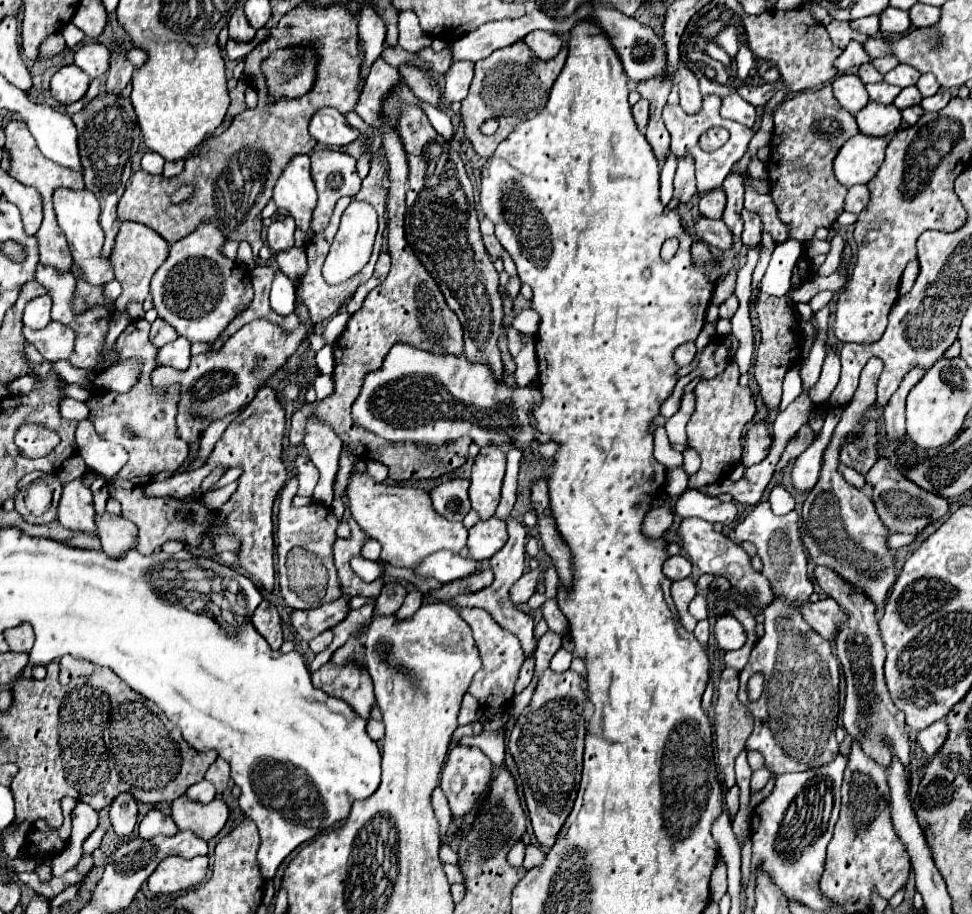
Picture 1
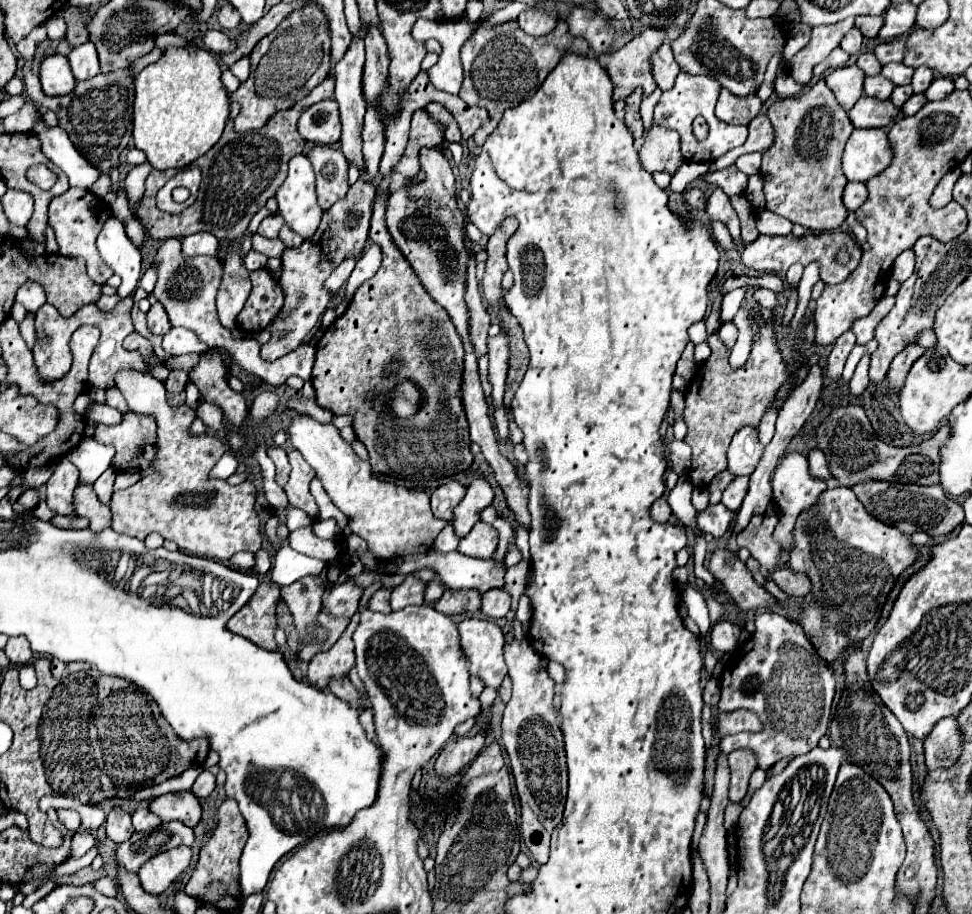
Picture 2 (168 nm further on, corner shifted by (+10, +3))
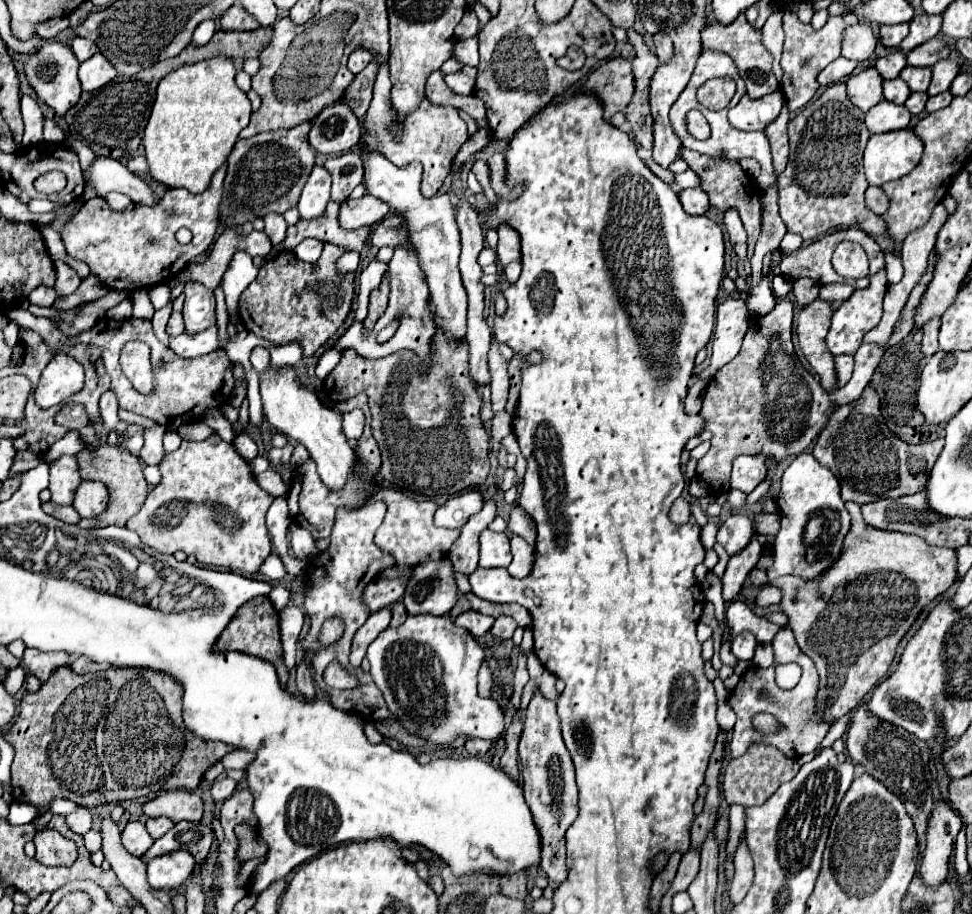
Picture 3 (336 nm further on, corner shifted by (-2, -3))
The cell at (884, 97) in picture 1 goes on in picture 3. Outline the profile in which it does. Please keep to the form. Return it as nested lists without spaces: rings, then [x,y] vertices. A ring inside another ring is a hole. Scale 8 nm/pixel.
[[[897,77],[897,79],[883,83],[883,95],[885,95],[887,101],[903,105],[907,101],[907,97],[911,95],[911,89],[907,87],[907,83],[901,77]]]

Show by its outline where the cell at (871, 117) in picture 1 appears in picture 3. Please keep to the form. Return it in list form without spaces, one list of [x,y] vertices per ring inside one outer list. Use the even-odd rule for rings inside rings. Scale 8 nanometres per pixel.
[[[881,101],[875,107],[871,107],[865,115],[867,129],[871,133],[887,133],[909,127],[911,113],[903,105],[895,105],[891,101]]]

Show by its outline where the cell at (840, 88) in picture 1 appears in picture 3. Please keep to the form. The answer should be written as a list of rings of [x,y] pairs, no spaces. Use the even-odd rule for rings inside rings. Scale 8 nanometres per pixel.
[[[869,67],[861,71],[859,75],[849,77],[847,81],[847,95],[855,107],[859,107],[863,113],[877,105],[883,99],[883,77],[877,73],[875,67]]]

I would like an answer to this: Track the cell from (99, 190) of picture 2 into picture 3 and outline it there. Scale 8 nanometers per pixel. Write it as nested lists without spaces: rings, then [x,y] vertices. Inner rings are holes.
[[[135,155],[135,157],[131,157],[129,163],[127,163],[127,167],[129,167],[133,173],[137,173],[137,175],[145,175],[145,173],[149,171],[149,169],[147,169],[147,161],[145,161],[143,155]]]

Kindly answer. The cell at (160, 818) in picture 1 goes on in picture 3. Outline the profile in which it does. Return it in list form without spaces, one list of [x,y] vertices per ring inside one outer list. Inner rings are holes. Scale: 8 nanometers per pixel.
[[[149,817],[147,823],[145,823],[145,827],[147,827],[147,831],[149,831],[149,835],[153,839],[159,839],[161,835],[165,835],[173,827],[173,821],[169,817],[155,817],[155,819]]]

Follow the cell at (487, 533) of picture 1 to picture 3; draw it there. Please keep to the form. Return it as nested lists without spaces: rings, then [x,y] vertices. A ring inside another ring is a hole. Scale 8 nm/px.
[[[485,529],[479,537],[479,567],[509,567],[511,563],[511,549],[509,537],[505,533],[493,533]]]

